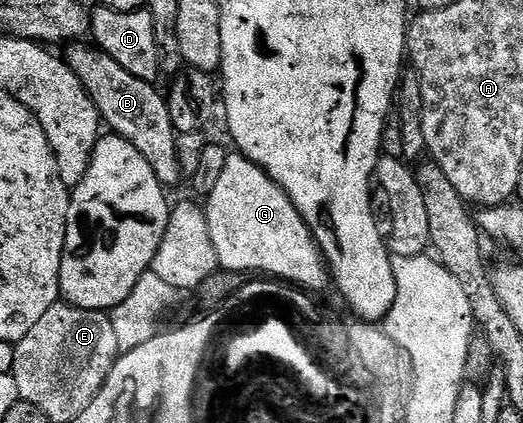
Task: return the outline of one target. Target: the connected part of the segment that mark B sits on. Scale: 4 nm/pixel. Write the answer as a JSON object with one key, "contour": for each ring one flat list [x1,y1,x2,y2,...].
{"contour":[[90,42,68,43,65,51,67,51,65,58,69,69,73,69,73,73,77,73,77,77,81,81,81,85,85,85,93,105,99,110,100,120,106,126,108,123,111,126,108,128,114,134,120,135,125,141,129,141,129,145,133,145,133,149,137,149,137,153,141,153,141,157,145,157,145,161,149,161,149,169,153,169,153,173,157,173,157,181,163,188,172,189,171,187,177,186,179,182,184,182,185,176,181,169,181,161,177,157,179,135,173,125,173,117,169,117,166,94,162,90,159,92,155,83,141,81,141,77,133,77,133,73,121,69,121,65,117,65,117,61,113,61,113,57,109,57]]}

